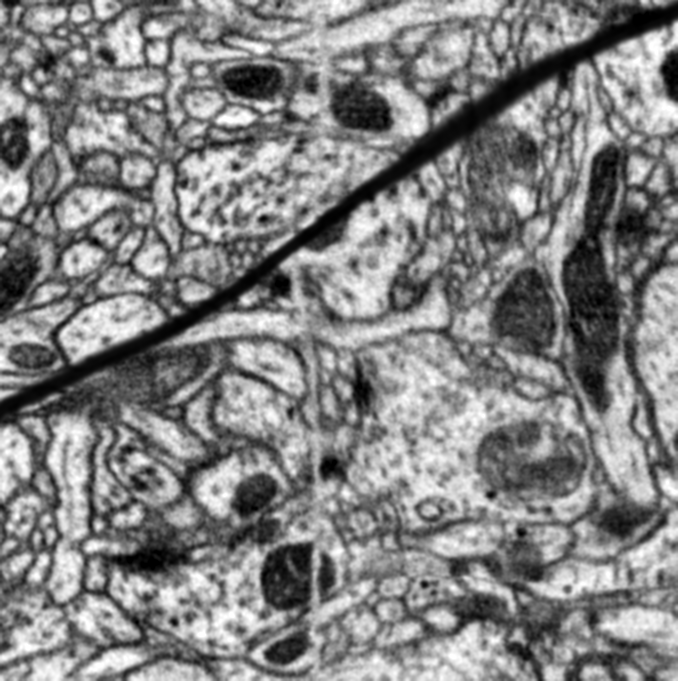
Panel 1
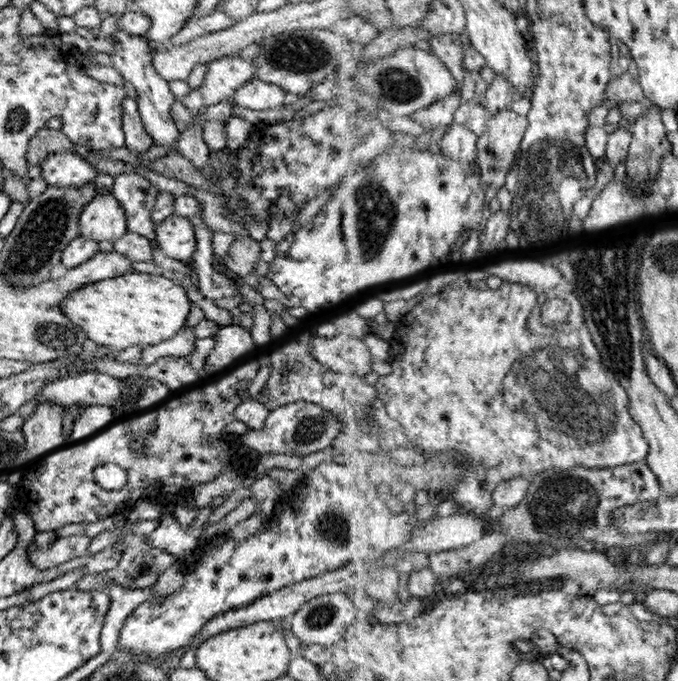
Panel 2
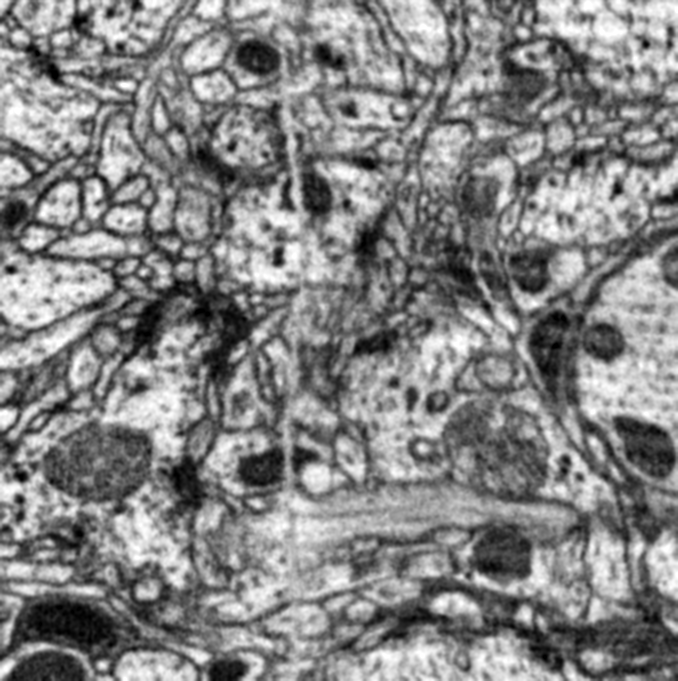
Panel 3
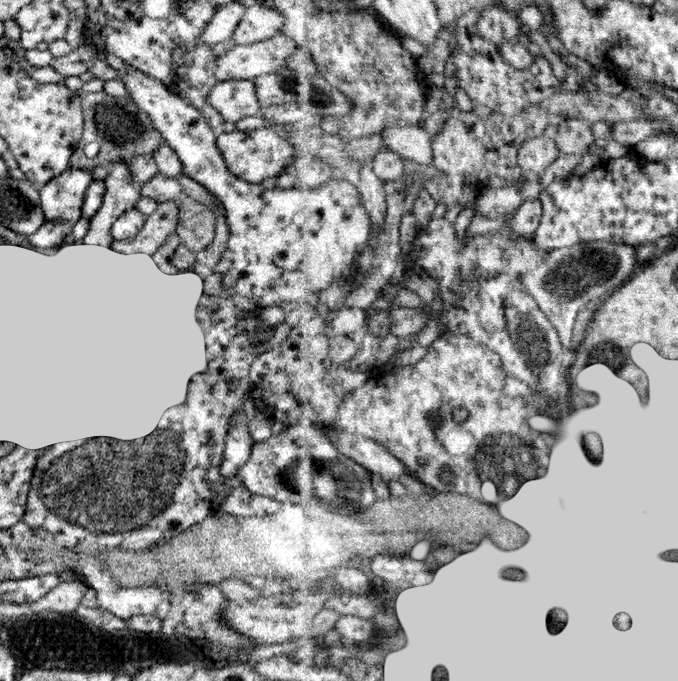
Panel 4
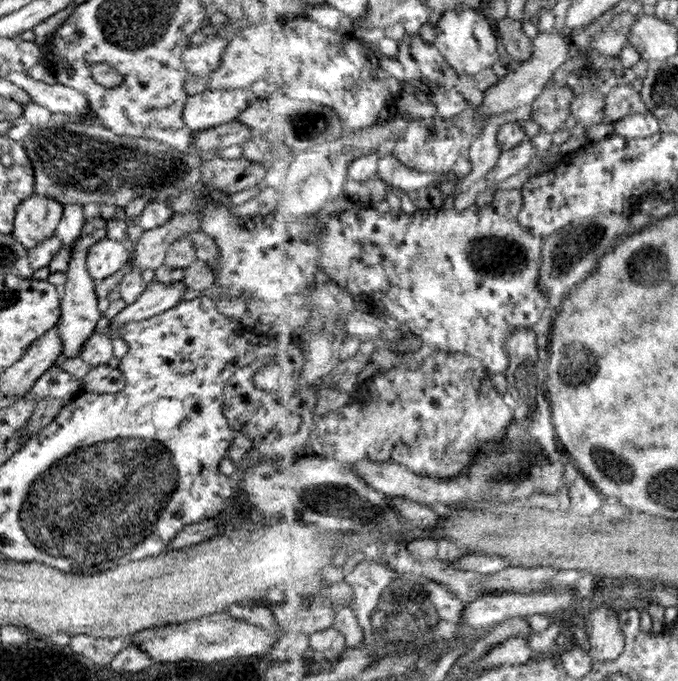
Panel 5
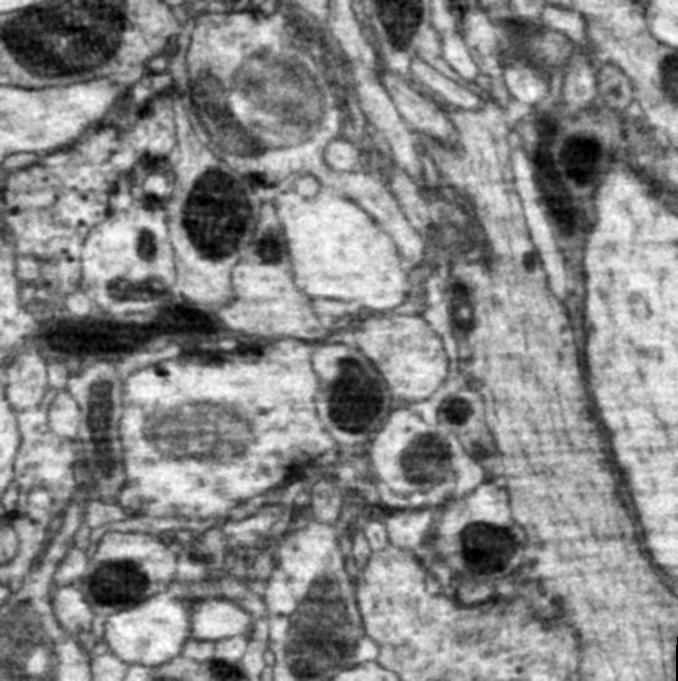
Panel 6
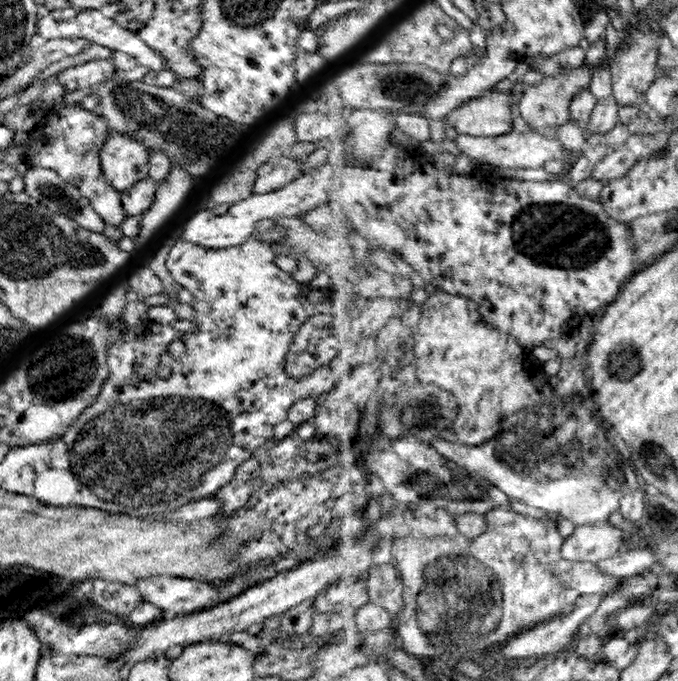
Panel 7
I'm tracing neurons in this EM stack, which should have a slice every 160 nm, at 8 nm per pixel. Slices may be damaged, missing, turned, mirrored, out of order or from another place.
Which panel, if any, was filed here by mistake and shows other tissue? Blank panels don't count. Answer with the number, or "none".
6

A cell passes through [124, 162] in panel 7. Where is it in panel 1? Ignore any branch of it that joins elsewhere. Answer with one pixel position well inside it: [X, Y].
[80, 260]

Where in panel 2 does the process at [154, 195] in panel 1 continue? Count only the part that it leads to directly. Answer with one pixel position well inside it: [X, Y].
[212, 285]

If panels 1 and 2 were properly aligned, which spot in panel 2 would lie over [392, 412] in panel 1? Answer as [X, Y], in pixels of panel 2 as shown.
[433, 354]

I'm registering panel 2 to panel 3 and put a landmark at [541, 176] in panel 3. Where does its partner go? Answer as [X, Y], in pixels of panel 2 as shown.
[603, 160]

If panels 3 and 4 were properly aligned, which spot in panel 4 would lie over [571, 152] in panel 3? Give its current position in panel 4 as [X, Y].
[587, 170]

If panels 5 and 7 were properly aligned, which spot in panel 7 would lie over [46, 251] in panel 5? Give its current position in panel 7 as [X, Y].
[133, 215]

